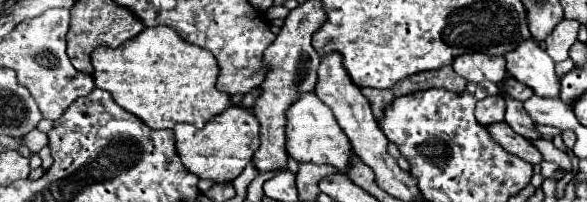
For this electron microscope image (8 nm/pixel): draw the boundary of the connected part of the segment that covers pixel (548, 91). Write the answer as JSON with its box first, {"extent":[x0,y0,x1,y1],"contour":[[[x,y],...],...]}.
{"extent":[505,40,561,98],"contour":[[[533,40],[521,42],[513,52],[505,54],[505,60],[507,72],[513,74],[515,80],[531,86],[537,96],[559,98],[561,84],[555,74],[555,64]]]}

